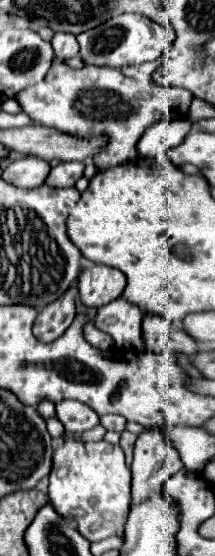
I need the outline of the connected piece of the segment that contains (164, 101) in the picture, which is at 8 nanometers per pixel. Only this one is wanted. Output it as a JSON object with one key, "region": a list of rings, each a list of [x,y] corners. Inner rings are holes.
{"region":[[[54,60],[48,76],[40,84],[16,94],[16,100],[20,102],[22,110],[26,110],[26,114],[42,126],[56,128],[78,138],[106,136],[108,142],[100,148],[100,152],[92,154],[90,160],[98,170],[108,170],[112,166],[136,160],[136,142],[148,126],[160,120],[188,118],[194,96],[186,88],[142,84],[124,76],[116,68],[86,66],[82,70],[74,70],[60,60]],[[102,112],[106,112],[106,119],[98,120]]]}

